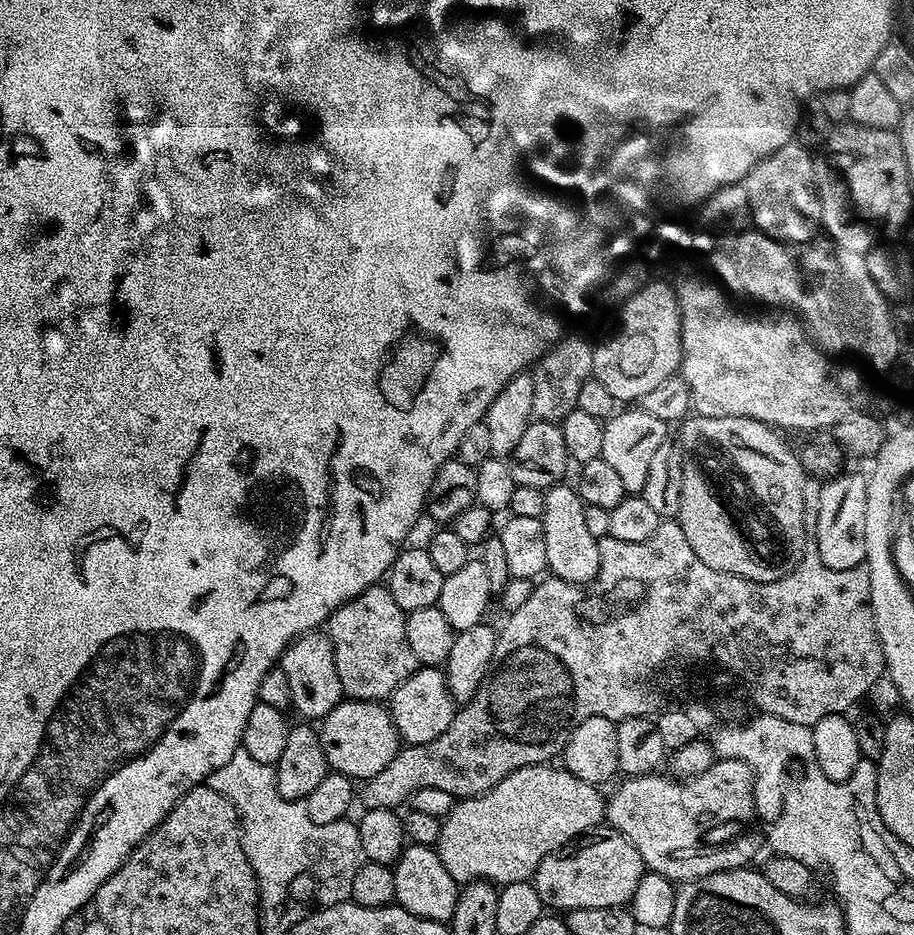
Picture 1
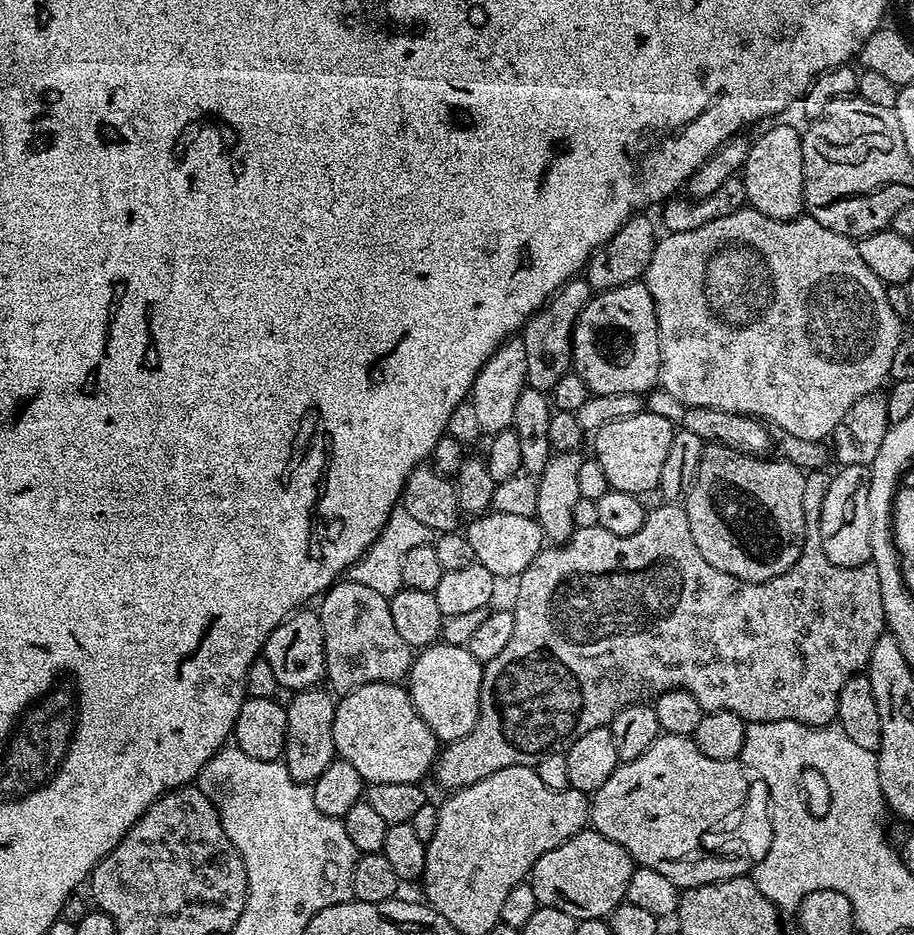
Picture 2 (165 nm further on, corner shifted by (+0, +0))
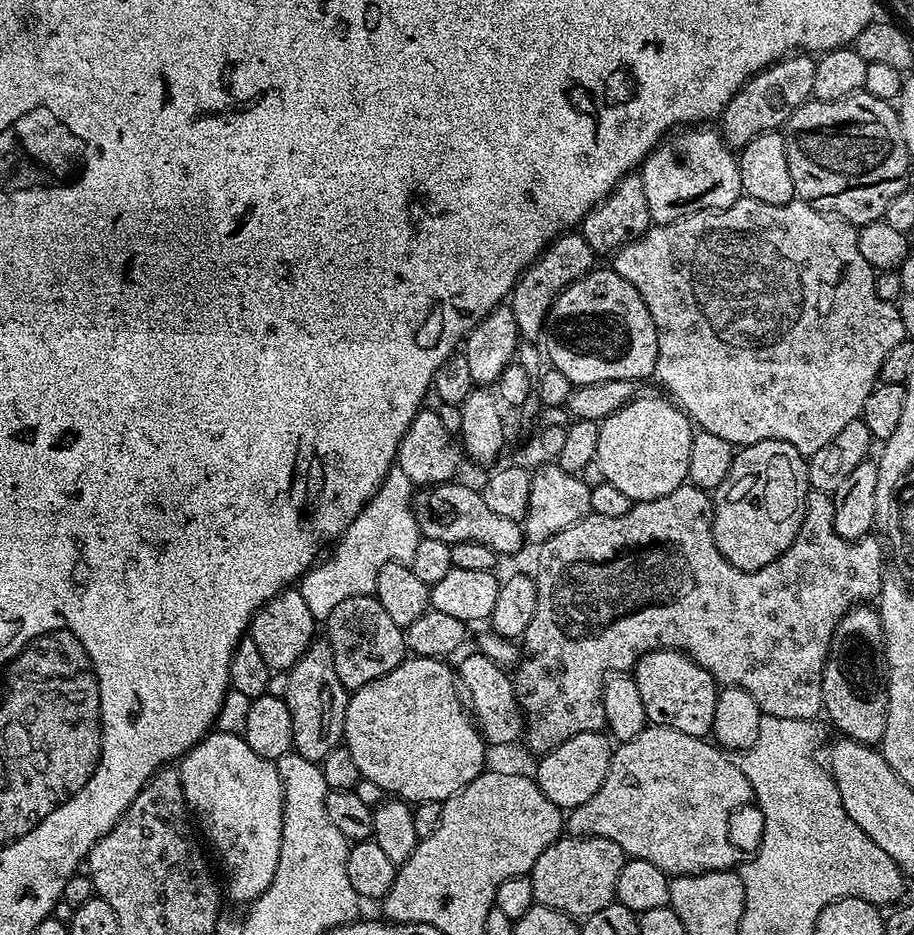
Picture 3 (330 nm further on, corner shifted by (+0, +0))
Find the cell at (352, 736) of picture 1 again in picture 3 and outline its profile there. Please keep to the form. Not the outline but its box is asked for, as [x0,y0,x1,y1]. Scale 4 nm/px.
[342,658,486,806]

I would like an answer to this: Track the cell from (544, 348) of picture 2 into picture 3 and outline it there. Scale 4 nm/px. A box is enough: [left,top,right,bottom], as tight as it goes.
[510,230,598,341]

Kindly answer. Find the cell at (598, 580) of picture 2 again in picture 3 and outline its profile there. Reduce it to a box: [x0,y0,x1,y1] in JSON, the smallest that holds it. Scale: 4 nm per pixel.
[512,483,886,754]

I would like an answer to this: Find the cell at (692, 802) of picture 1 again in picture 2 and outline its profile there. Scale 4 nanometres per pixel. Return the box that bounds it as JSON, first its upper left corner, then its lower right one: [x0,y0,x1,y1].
[590,732,750,890]

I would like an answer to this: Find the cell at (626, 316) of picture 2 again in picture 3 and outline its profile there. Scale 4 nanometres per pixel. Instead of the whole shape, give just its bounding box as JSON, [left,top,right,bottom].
[543,266,658,386]

